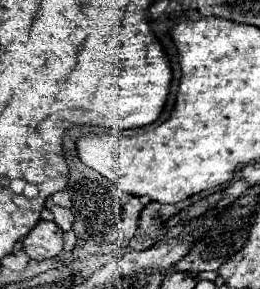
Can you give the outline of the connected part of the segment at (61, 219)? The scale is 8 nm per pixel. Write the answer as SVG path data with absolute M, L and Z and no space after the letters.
M55 205L55 207L51 209L51 213L53 213L53 221L55 221L63 231L69 231L69 229L73 227L73 215L71 215L69 209Z

